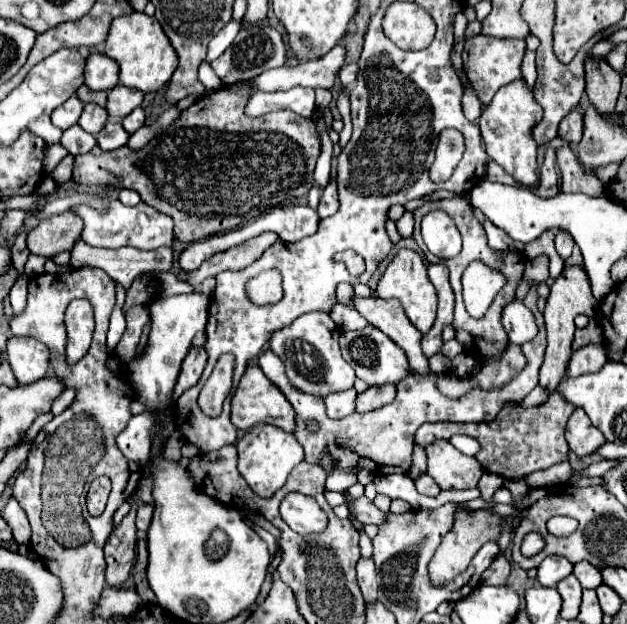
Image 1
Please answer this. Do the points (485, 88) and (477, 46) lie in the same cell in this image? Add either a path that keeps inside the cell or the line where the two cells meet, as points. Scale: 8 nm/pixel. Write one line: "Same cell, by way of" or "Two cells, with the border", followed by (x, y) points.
Same cell, by way of (486, 85)

